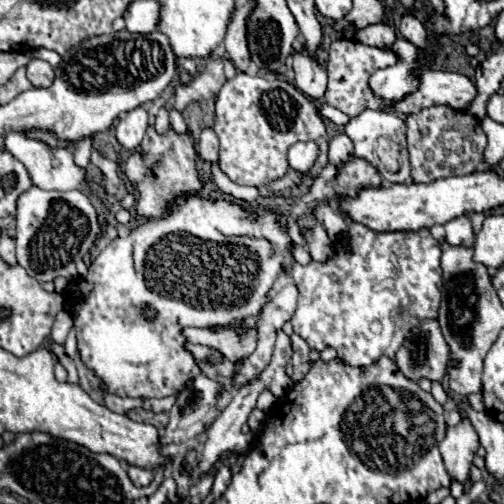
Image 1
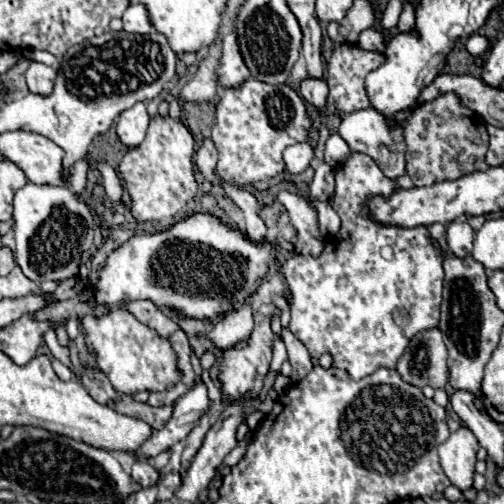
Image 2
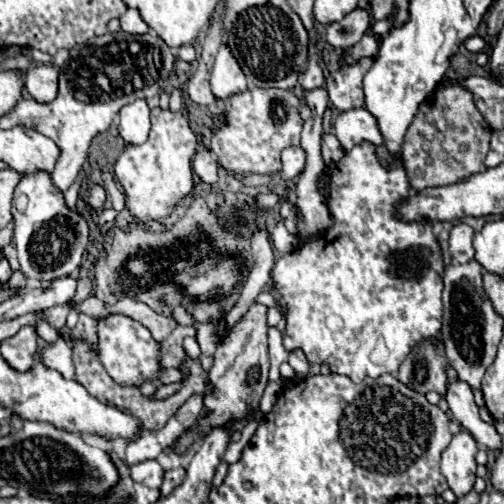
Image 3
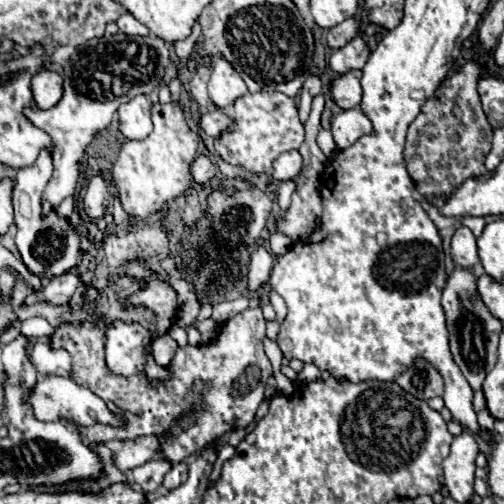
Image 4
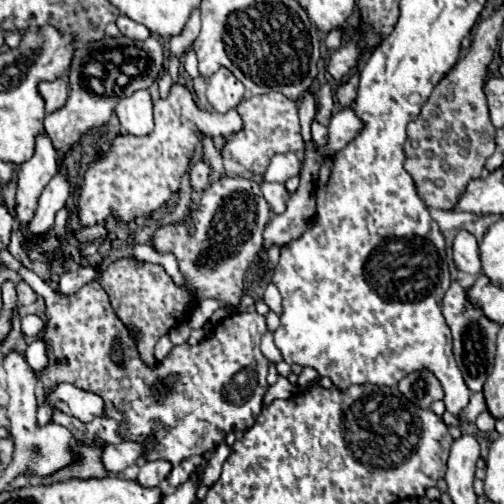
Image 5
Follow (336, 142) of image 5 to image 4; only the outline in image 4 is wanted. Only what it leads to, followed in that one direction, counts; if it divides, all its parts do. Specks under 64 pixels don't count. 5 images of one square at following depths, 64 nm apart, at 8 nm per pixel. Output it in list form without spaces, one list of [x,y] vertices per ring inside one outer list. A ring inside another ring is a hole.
[[[356,106],[352,110],[342,110],[332,118],[332,134],[340,150],[352,146],[360,136],[372,134],[372,122]]]

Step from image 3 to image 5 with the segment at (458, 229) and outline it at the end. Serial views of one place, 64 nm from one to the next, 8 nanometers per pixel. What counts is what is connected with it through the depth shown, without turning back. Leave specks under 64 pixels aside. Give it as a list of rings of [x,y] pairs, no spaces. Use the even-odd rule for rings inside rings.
[[[460,230],[454,238],[454,262],[458,270],[468,274],[480,272],[480,256],[478,256],[478,242],[468,230]]]

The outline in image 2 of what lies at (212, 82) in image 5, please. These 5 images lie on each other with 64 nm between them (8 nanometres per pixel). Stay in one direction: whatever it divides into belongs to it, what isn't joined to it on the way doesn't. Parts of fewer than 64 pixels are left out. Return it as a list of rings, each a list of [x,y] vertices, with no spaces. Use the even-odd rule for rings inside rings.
[[[228,32],[222,38],[222,58],[218,66],[218,80],[222,88],[228,88],[232,84],[240,84],[240,80],[246,80],[250,76],[244,58],[240,54],[240,44],[236,32]]]

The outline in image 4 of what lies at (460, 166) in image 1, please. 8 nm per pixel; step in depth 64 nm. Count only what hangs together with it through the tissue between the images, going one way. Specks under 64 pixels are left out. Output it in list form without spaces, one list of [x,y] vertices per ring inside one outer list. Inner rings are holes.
[[[468,62],[450,74],[424,102],[420,114],[408,128],[404,160],[414,188],[422,198],[450,194],[464,180],[484,172],[484,158],[492,148],[492,126],[484,116],[476,92],[478,78],[480,62]]]

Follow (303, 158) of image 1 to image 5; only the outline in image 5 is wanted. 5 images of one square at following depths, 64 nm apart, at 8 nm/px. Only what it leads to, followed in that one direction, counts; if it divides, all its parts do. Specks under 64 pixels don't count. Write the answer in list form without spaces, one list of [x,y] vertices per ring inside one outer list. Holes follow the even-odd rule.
[[[294,152],[276,154],[276,156],[270,160],[270,166],[268,166],[266,174],[264,174],[264,180],[284,184],[288,178],[300,174],[300,166],[302,166],[302,164],[300,164],[300,156],[298,156],[298,154],[294,154]]]

